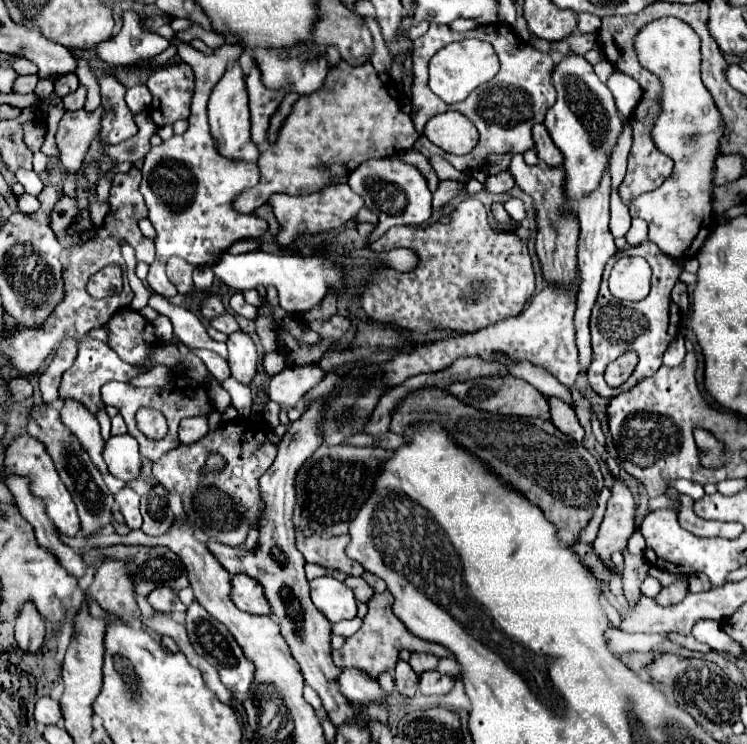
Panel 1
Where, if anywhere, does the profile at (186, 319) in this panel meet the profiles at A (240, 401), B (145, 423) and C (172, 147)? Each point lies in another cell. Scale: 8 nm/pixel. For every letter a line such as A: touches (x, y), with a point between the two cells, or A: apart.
A: apart
B: apart
C: touches (161, 294)

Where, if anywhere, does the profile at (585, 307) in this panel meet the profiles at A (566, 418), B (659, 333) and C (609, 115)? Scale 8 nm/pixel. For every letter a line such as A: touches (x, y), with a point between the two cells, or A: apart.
A: apart
B: touches (591, 311)
C: touches (591, 192)

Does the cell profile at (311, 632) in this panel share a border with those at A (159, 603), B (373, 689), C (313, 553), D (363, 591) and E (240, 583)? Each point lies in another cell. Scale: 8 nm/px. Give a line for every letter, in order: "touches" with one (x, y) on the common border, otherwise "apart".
A: apart
B: touches (342, 693)
C: touches (297, 546)
D: apart
E: touches (260, 586)

